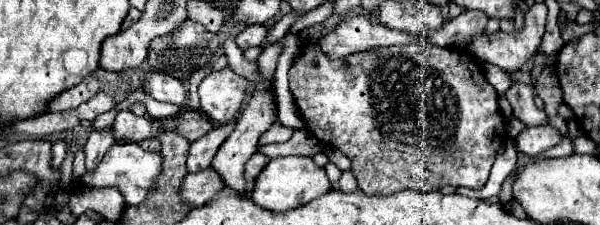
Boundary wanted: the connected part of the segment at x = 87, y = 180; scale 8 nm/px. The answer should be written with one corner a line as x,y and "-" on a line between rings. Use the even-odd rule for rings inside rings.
114,143
104,155
104,159
98,163
96,171
92,171
92,175
88,175
86,171
82,177
78,177
78,183
82,187
94,187
94,189
116,187
124,195
128,205
138,205
140,199
144,201
148,189
152,187
160,171
162,171
162,157
158,153
144,151
136,143

